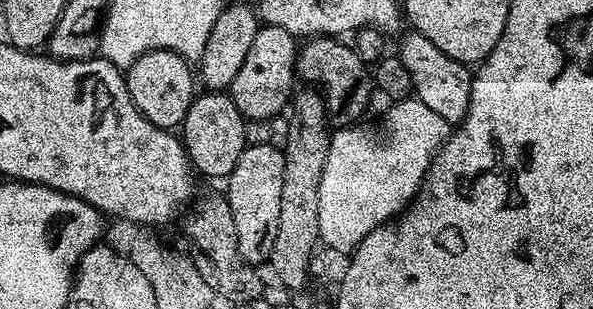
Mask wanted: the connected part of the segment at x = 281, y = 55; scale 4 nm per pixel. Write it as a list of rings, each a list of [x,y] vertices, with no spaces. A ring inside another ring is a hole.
[[[258,26],[255,41],[251,41],[251,50],[247,53],[243,66],[239,69],[235,81],[227,89],[239,109],[239,113],[250,119],[272,119],[282,114],[281,110],[290,106],[295,94],[293,79],[297,75],[298,40],[287,29]]]

